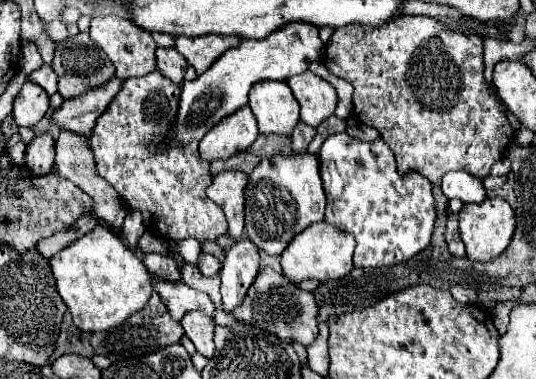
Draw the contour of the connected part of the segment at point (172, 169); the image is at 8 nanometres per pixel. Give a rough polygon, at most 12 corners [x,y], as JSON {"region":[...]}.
{"region":[[125,80],[89,146],[97,172],[173,240],[215,240],[197,142],[151,156],[179,86]]}

